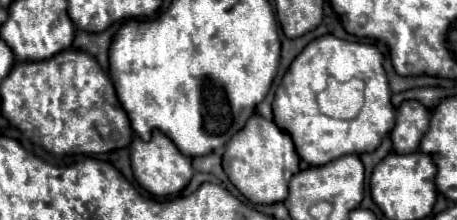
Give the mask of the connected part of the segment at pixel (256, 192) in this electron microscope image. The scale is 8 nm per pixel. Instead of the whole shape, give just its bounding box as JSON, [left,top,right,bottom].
[222,114,300,204]

